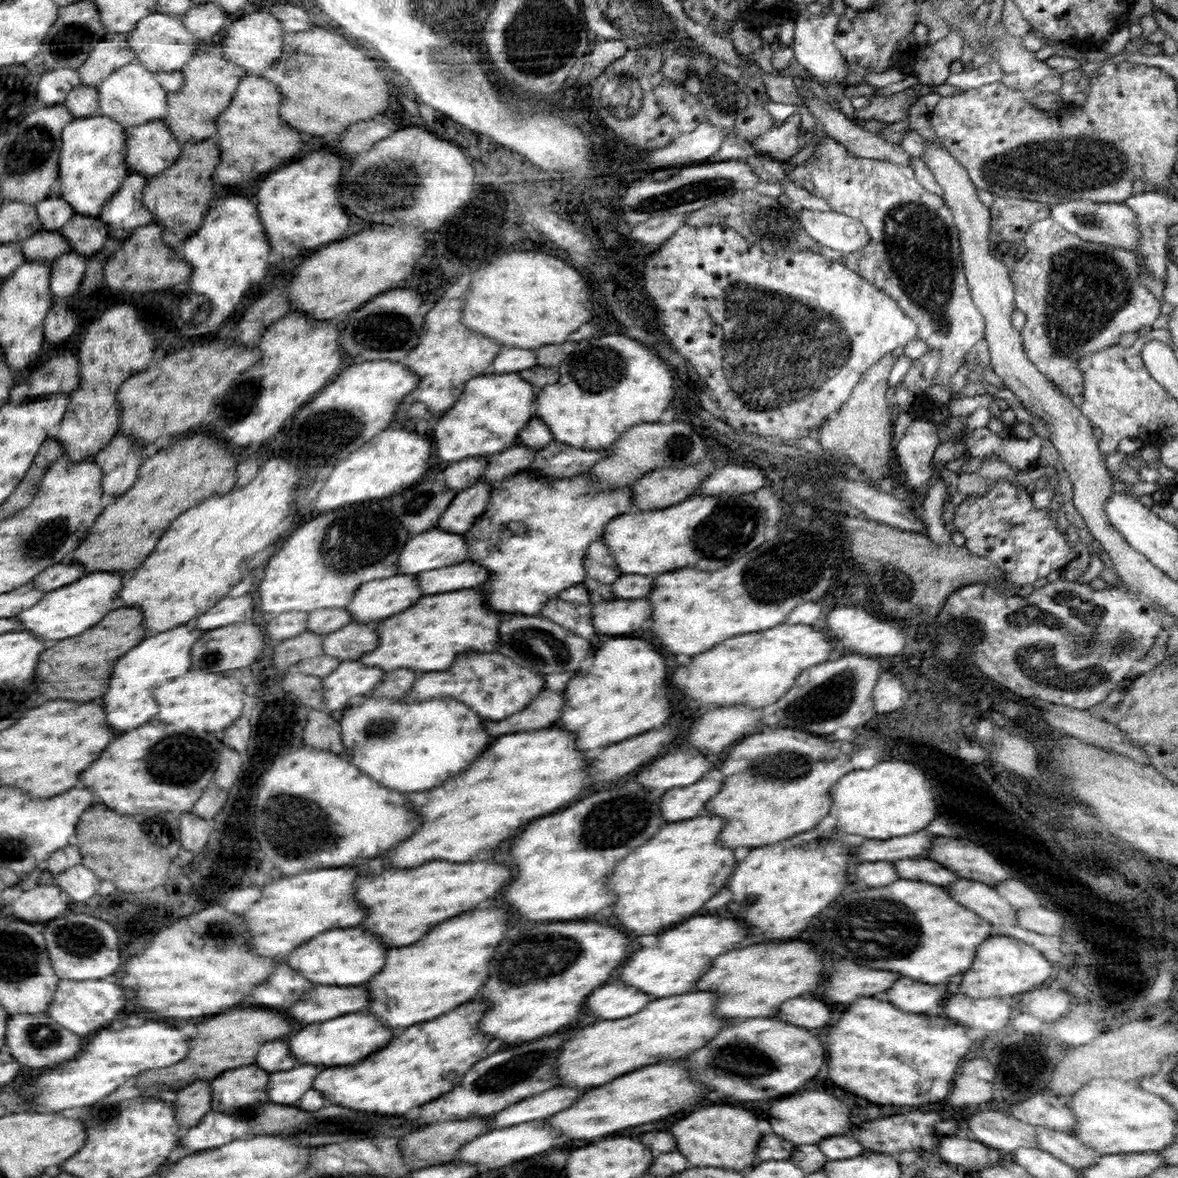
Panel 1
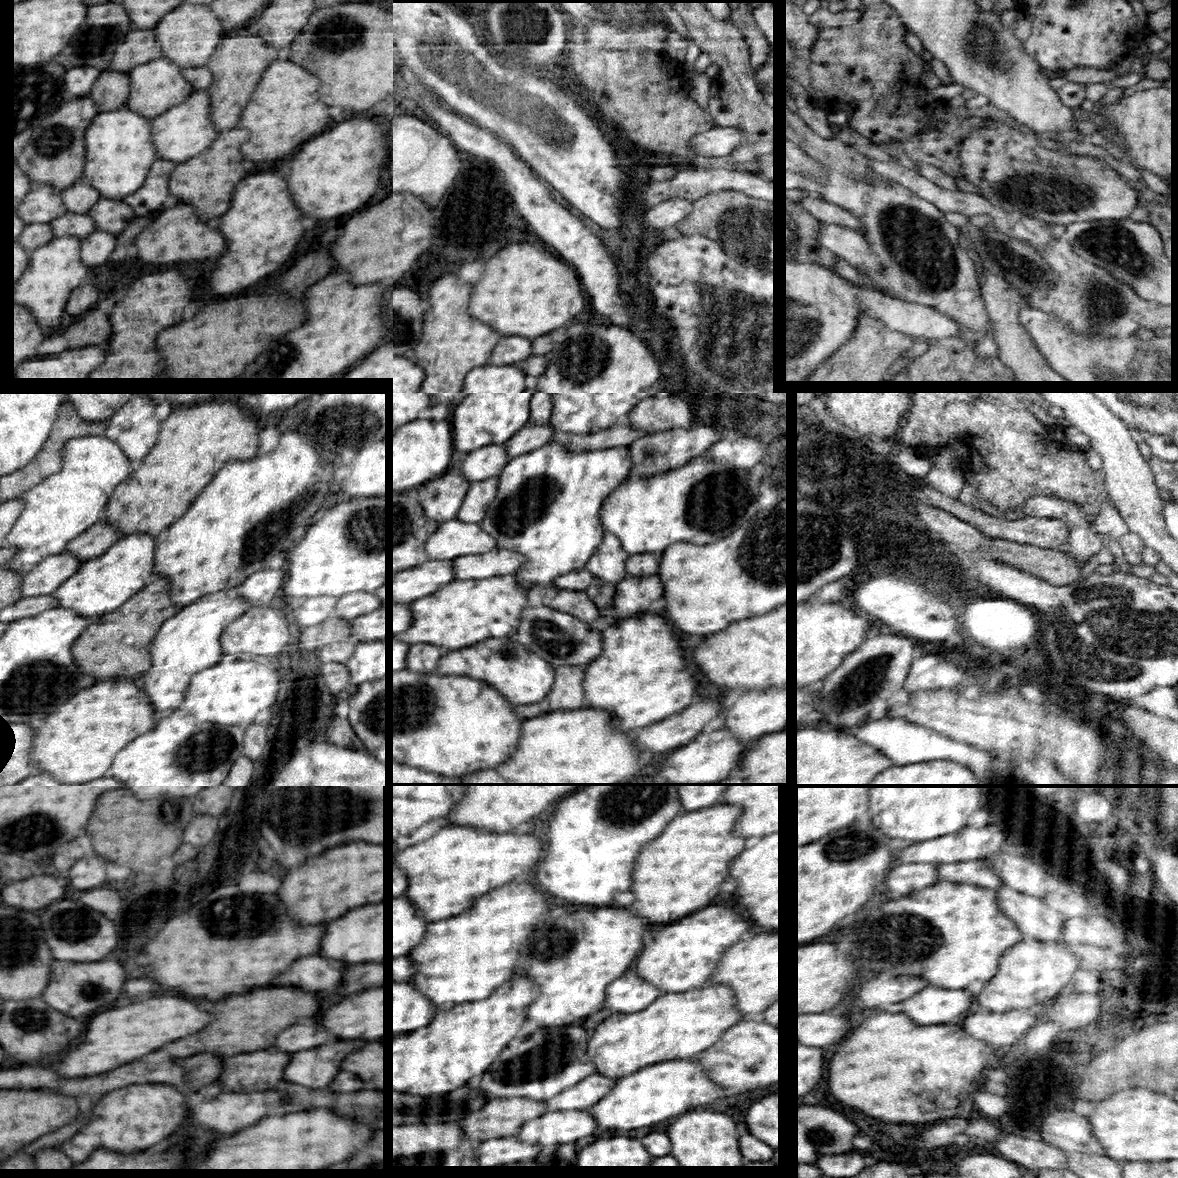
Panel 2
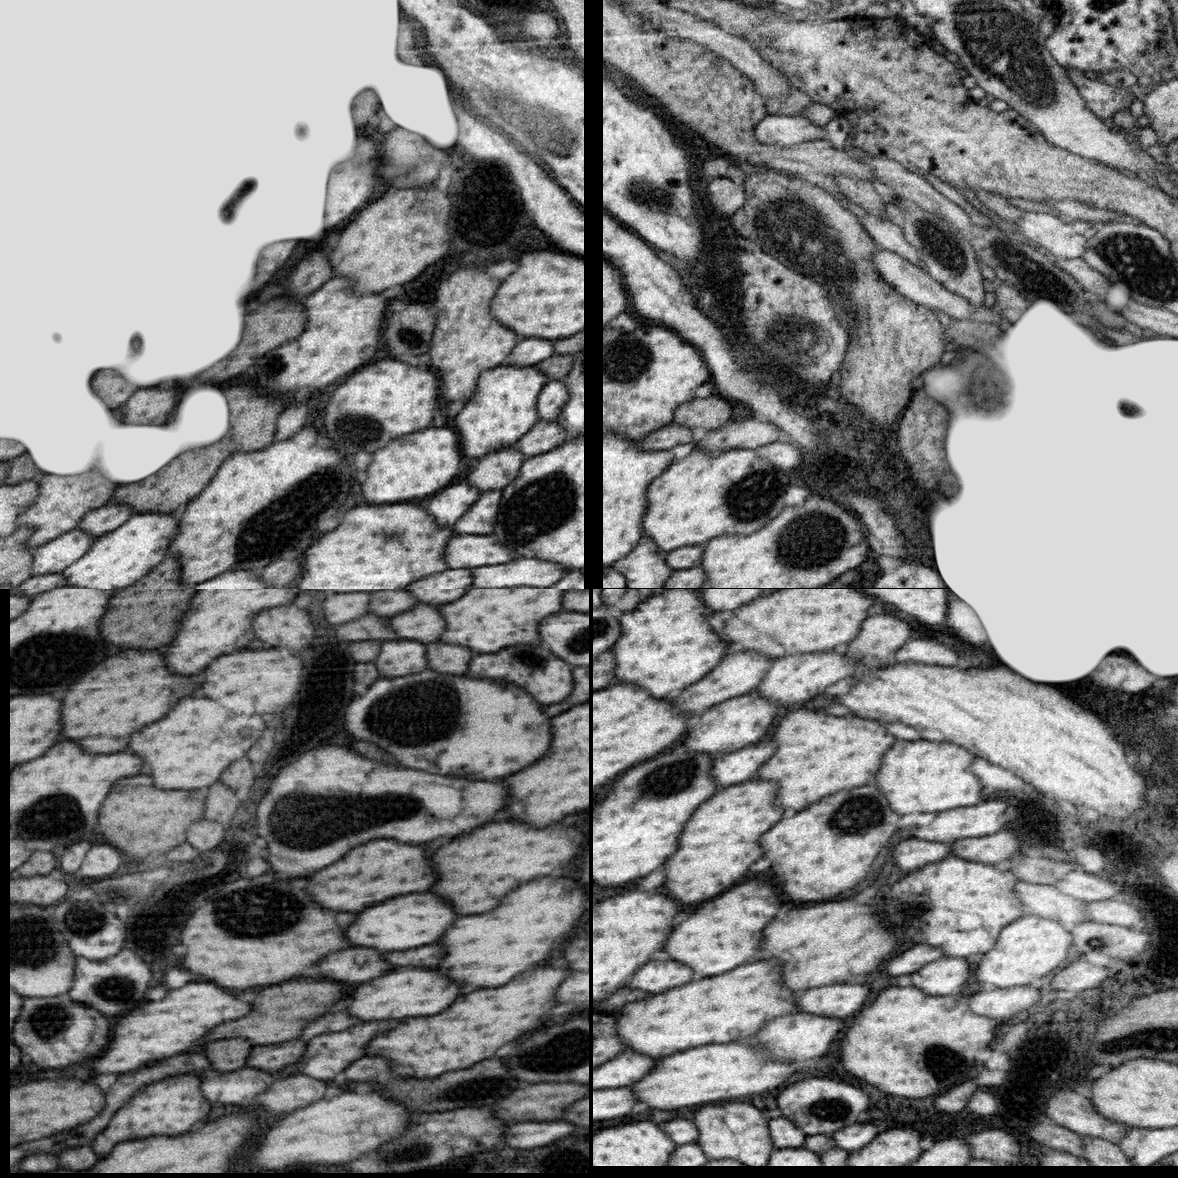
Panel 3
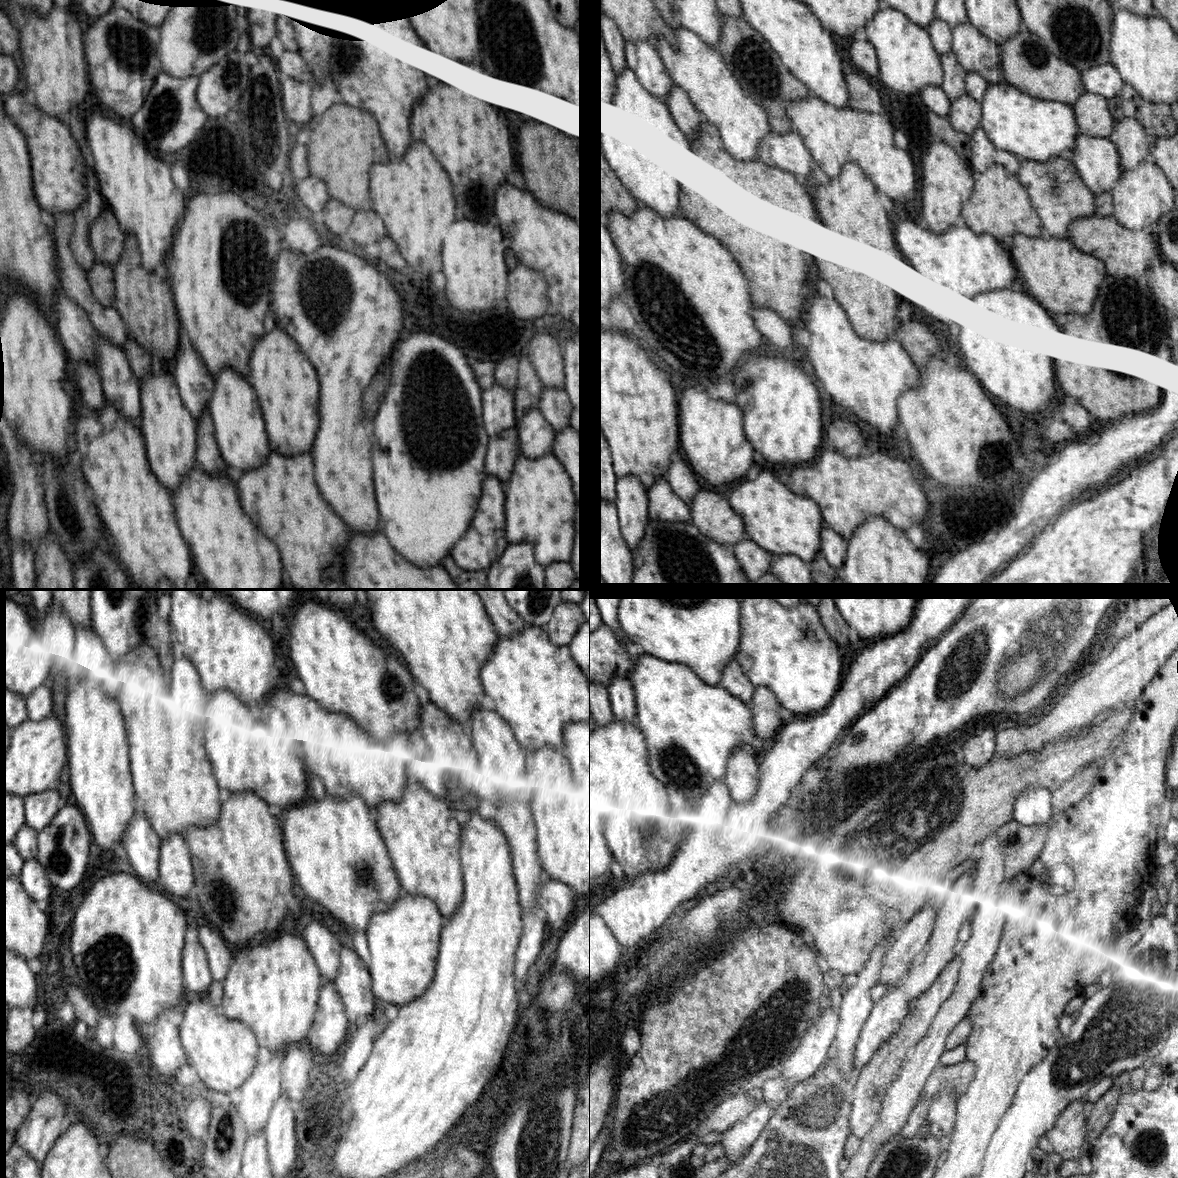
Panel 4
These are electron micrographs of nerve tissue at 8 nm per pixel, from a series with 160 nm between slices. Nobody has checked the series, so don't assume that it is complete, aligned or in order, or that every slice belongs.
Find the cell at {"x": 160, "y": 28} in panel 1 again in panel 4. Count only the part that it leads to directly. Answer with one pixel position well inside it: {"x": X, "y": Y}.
{"x": 1139, "y": 199}

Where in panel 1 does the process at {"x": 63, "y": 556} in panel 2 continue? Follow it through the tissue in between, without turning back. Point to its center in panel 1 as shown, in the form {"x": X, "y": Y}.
{"x": 7, "y": 606}

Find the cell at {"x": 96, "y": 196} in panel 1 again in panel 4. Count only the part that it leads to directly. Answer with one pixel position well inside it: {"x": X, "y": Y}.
{"x": 1033, "y": 130}

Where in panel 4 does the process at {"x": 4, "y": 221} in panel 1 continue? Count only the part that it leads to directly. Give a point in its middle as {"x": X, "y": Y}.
{"x": 975, "y": 55}

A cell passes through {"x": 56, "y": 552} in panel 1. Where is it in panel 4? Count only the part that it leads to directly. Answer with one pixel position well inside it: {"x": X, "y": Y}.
{"x": 701, "y": 71}

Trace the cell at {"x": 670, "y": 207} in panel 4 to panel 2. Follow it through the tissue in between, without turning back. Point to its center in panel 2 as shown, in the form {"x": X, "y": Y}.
{"x": 101, "y": 586}

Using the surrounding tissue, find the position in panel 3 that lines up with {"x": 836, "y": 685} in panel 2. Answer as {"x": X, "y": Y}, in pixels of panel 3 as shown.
{"x": 826, "y": 667}

